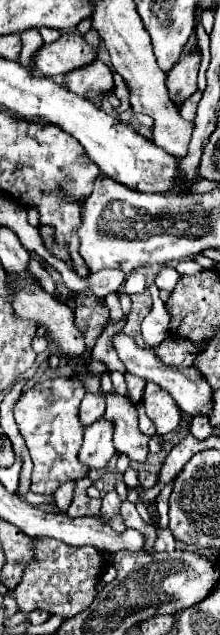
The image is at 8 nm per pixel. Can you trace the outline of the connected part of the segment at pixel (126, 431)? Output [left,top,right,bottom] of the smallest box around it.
[103,395,149,463]

